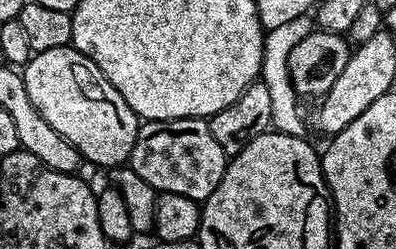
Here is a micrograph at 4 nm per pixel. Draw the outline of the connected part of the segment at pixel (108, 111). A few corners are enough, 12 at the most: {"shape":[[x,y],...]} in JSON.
{"shape":[[71,45],[21,72],[33,107],[84,162],[119,167],[140,118]]}

